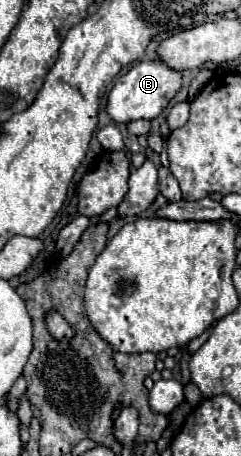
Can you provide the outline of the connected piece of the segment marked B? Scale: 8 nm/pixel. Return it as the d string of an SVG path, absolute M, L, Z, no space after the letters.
M160 59L142 61L114 83L112 91L108 93L106 113L116 123L130 123L136 119L154 119L164 111L168 101L178 93L180 85L182 85L182 75L170 69L168 65L164 65Z

